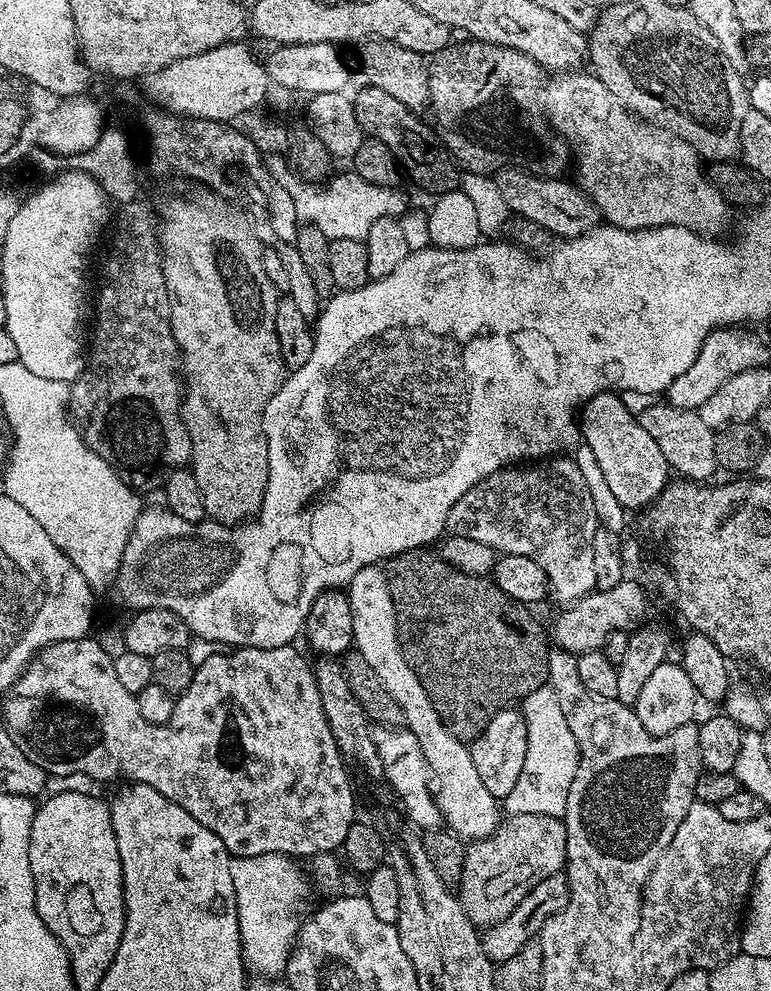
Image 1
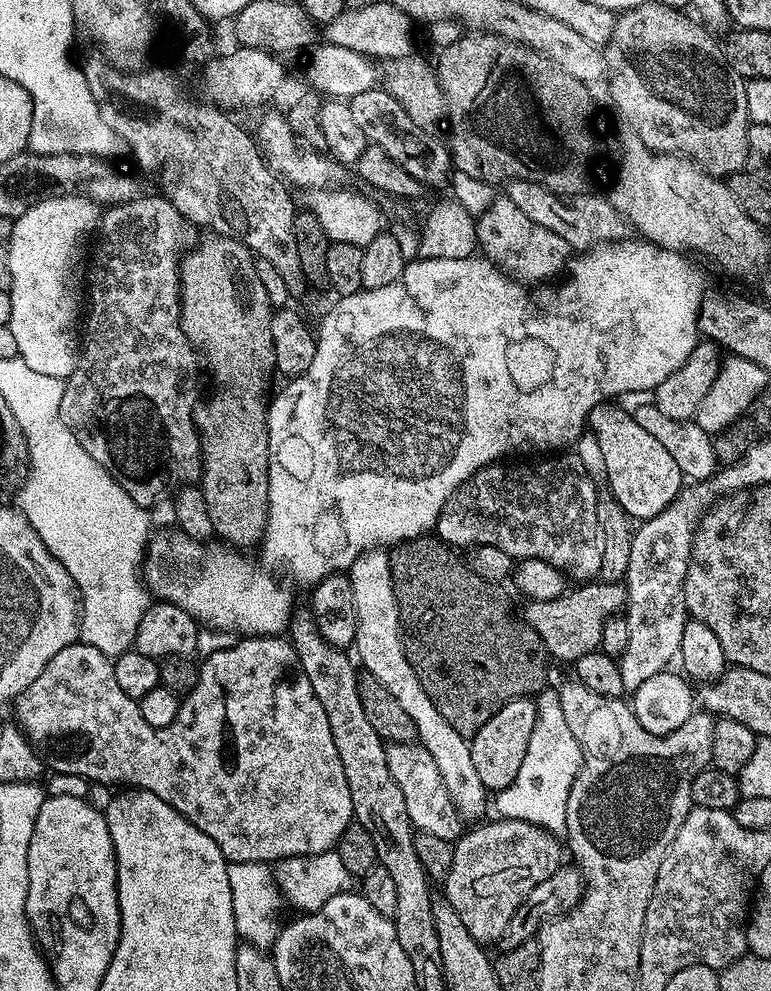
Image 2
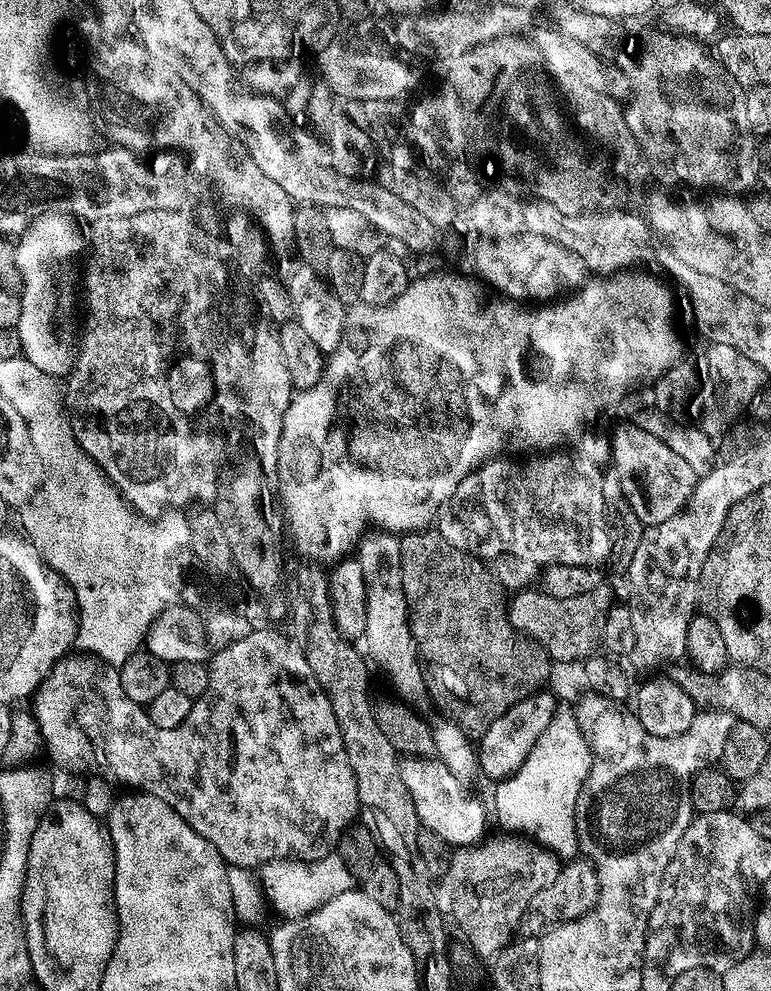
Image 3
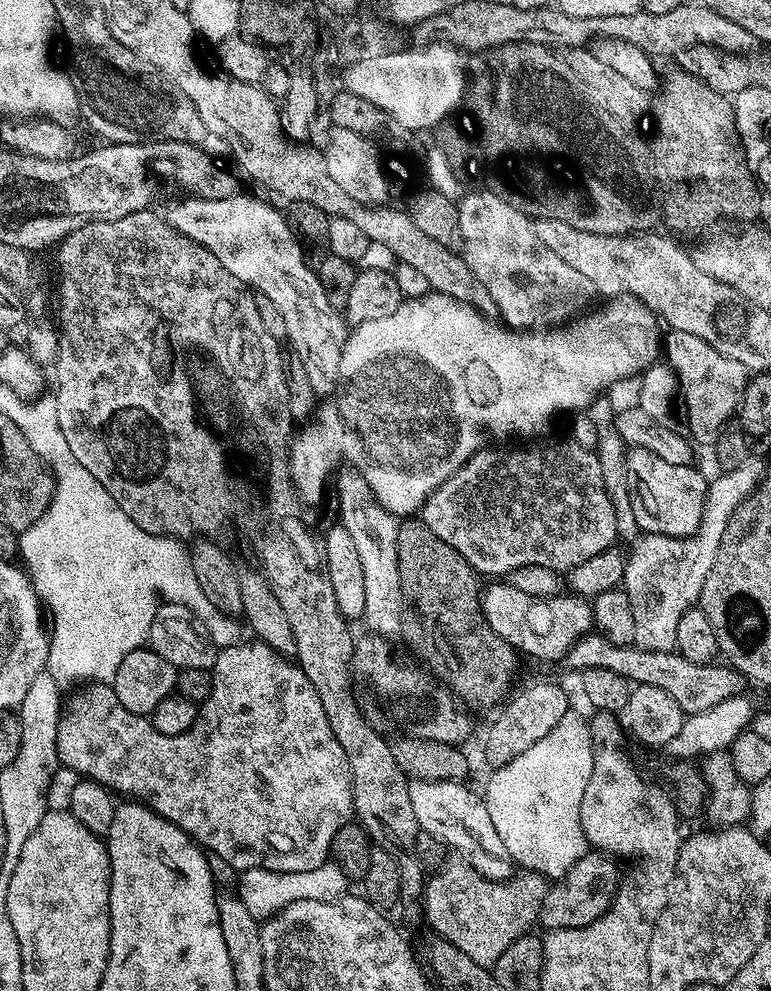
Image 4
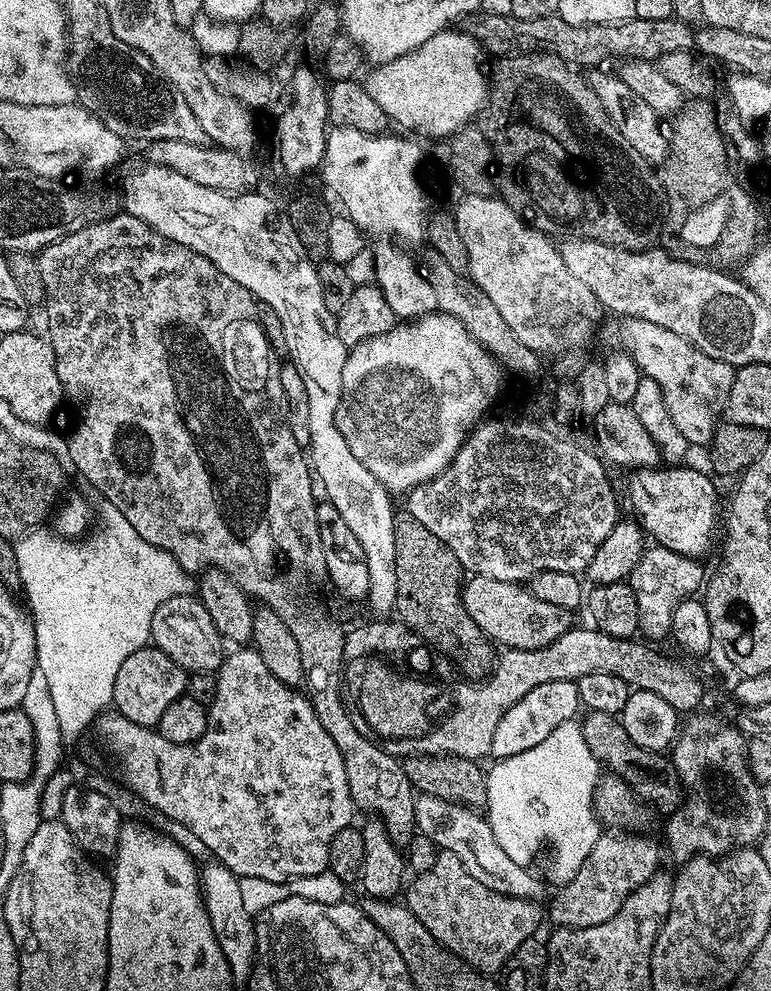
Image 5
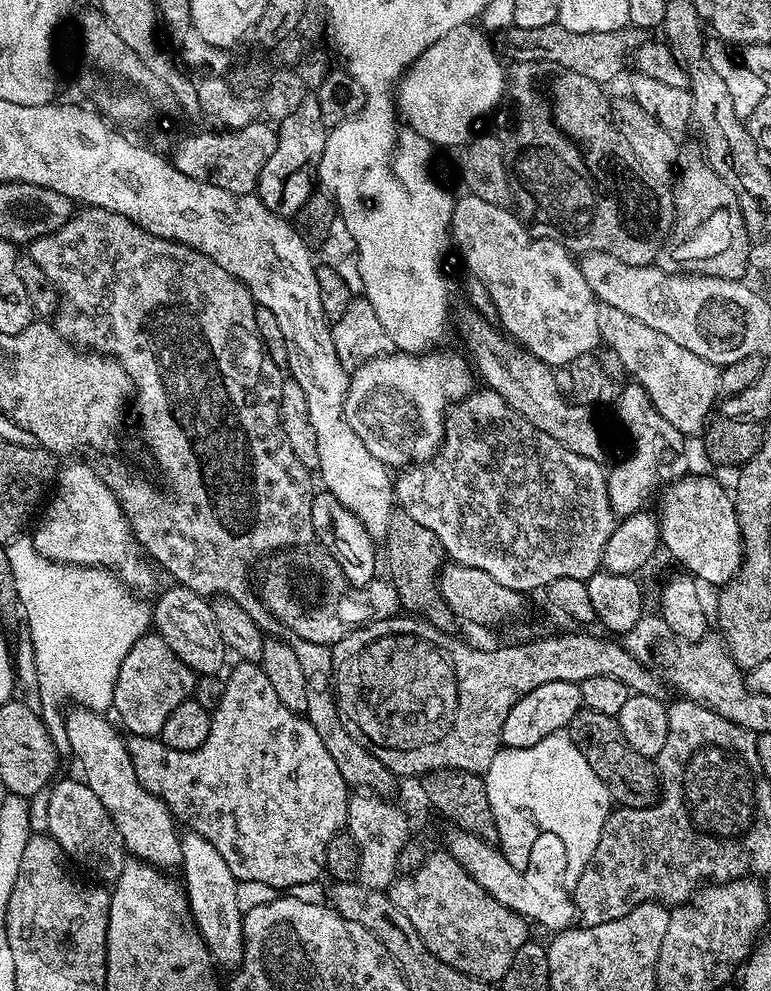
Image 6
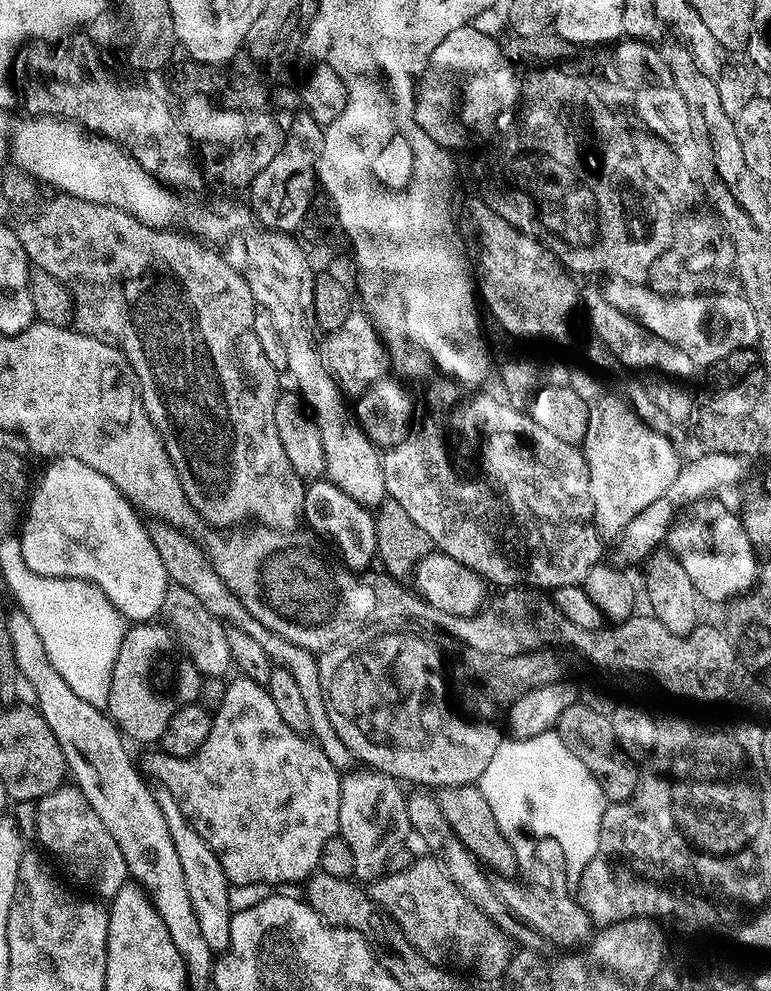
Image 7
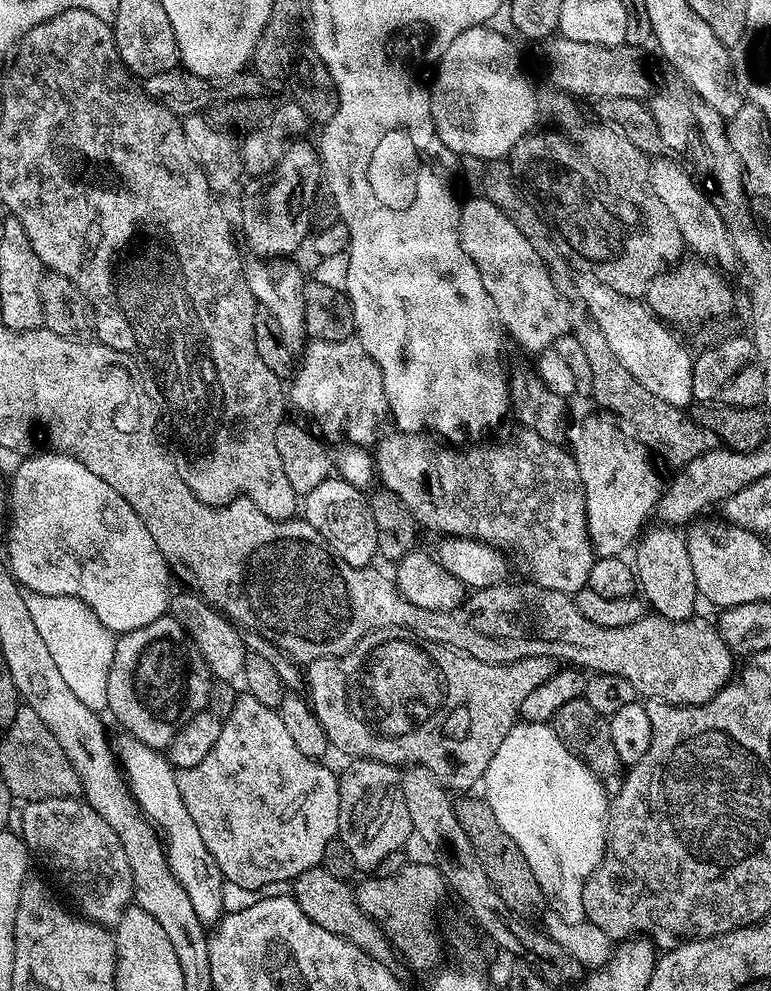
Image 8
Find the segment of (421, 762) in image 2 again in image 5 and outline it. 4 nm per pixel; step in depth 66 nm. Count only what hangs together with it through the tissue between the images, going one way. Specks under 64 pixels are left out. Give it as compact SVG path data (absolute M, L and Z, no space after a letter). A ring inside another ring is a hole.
M420 794L416 796L416 828L419 835L434 841L437 849L450 854L458 854L462 866L466 866L468 874L478 878L478 882L482 882L482 886L503 896L517 896L520 900L539 897L541 877L539 875L536 877L535 871L518 866L518 862L513 862L506 855L506 850L502 850L502 846L498 846L498 838L494 838L494 830L479 811L465 808L463 804L452 804L449 800L443 800L437 796Z

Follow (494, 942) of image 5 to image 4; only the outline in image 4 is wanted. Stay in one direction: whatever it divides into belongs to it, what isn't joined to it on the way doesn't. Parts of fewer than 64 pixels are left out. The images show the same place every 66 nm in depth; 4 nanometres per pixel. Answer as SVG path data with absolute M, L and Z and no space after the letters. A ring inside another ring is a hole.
M448 858L439 872L427 877L422 897L422 916L435 935L448 940L466 958L474 958L482 967L491 969L502 958L510 942L529 935L540 915L540 903L550 884L538 872L521 871L511 880L486 880L468 867L463 858Z

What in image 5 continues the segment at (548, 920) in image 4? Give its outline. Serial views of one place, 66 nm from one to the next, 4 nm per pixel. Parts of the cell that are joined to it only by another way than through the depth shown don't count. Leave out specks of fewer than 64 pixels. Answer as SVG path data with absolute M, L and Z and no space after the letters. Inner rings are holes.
M608 830L594 842L594 850L582 862L582 866L570 878L567 884L546 908L546 916L553 920L553 925L561 928L589 928L602 922L610 922L622 902L646 881L657 875L660 864L660 852L648 836L636 836L632 830Z

